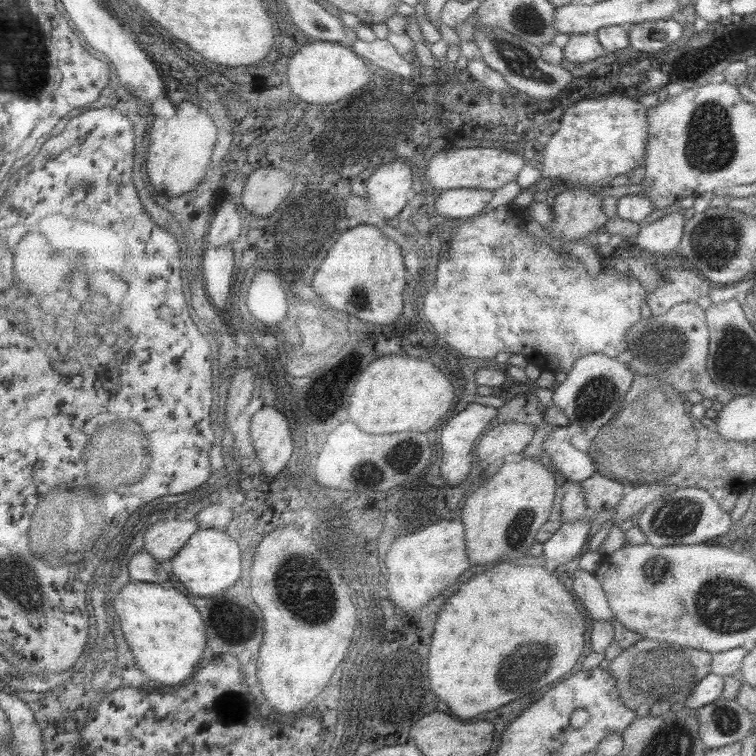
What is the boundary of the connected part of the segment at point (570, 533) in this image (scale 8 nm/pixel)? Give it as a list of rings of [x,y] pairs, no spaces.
[[[582,519],[577,522],[565,522],[542,543],[542,558],[545,560],[555,560],[559,566],[567,564],[575,558],[589,532],[590,519]]]

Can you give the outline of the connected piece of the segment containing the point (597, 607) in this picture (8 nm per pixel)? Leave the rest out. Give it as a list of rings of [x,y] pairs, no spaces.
[[[577,569],[572,577],[573,596],[583,606],[593,621],[610,621],[612,612],[608,607],[600,582],[592,573]]]

